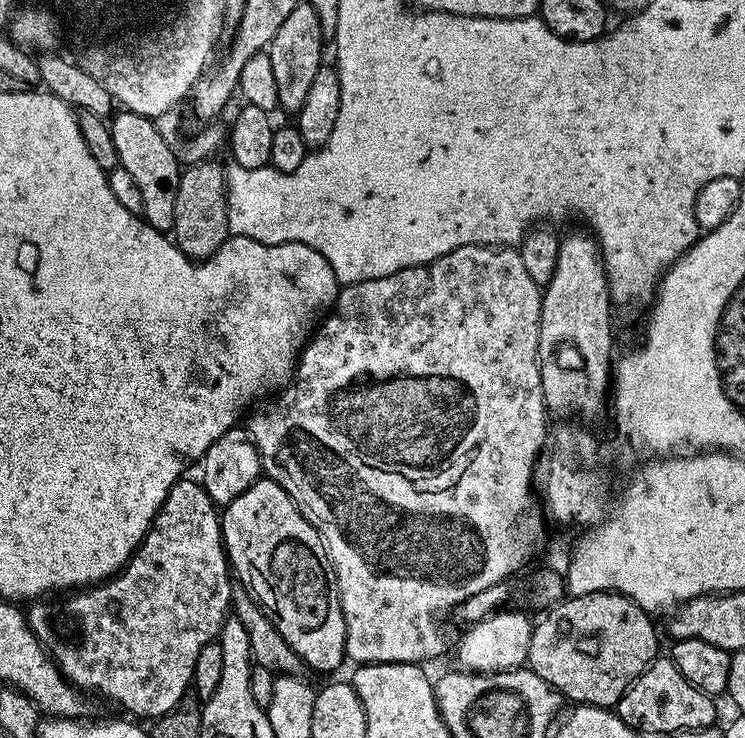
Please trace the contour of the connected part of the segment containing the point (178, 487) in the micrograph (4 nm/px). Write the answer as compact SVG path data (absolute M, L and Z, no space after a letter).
M181 478L174 487L167 489L165 496L168 497L157 510L156 521L153 524L151 521L122 571L105 584L93 583L85 587L69 602L68 608L80 627L77 644L58 636L42 609L32 608L26 612L32 632L55 660L69 684L75 684L85 693L97 692L113 700L118 707L133 712L128 713L133 717L164 716L185 699L184 691L189 691L198 654L202 654L204 647L219 637L220 627L230 616L234 580L224 551L224 537L220 534L221 513L206 494L203 483L196 481L195 484L188 479Z

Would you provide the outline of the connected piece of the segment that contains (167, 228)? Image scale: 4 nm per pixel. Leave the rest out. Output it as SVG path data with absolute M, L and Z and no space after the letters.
M120 110L111 117L110 123L114 146L118 149L120 167L125 168L132 175L134 182L138 182L144 211L142 219L160 232L171 233L174 222L174 201L178 199L178 182L182 171L182 160L177 149L175 152L168 139L159 133L153 117Z

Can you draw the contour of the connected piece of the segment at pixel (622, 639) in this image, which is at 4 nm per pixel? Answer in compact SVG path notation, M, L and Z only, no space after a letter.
M612 591L586 594L584 597L569 595L547 609L539 621L535 621L527 667L560 693L573 705L589 704L595 708L615 709L622 694L657 659L660 640L656 637L653 617L638 607L630 598Z

